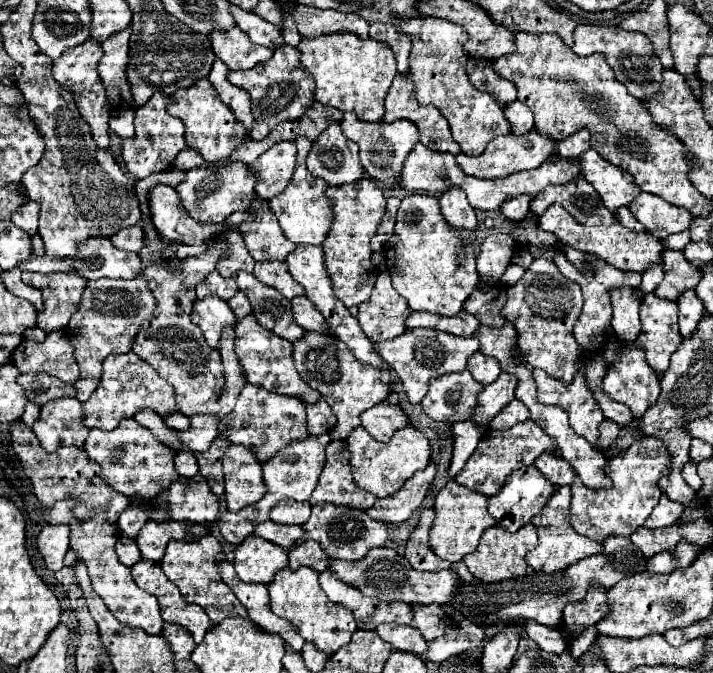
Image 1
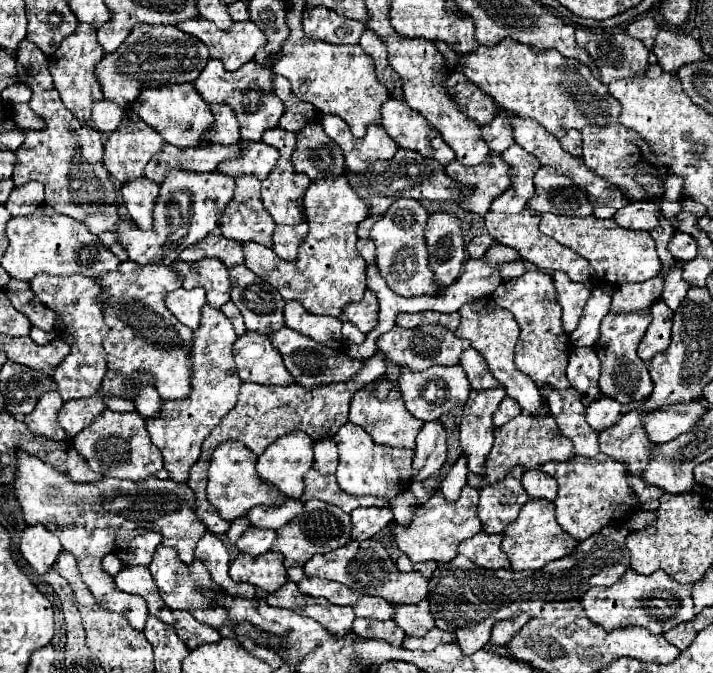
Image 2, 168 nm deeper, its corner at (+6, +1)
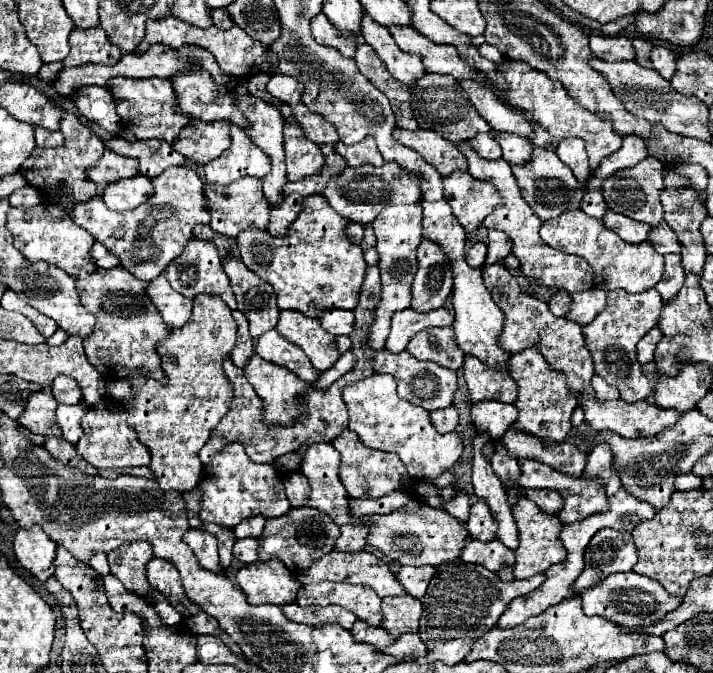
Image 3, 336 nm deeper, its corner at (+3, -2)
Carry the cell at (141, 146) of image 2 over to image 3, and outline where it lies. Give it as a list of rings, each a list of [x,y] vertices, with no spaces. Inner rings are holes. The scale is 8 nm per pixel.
[[[106,150],[102,160],[88,170],[88,178],[96,184],[110,184],[122,178],[132,178],[138,174],[138,162],[122,154]]]

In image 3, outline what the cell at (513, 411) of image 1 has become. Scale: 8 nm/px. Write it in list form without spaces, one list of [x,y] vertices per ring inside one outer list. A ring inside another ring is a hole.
[[[486,400],[472,406],[472,422],[476,430],[486,430],[494,440],[502,438],[504,430],[516,422],[516,416],[518,410],[514,404]]]

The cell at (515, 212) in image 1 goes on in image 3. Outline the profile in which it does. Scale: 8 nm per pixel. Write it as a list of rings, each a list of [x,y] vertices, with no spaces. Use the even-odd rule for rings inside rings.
[[[502,134],[500,146],[504,150],[504,160],[508,164],[526,164],[532,158],[532,144],[526,138],[514,134]]]

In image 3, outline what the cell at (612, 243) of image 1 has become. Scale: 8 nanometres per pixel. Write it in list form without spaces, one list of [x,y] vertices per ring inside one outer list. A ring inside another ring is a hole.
[[[582,210],[564,212],[558,218],[544,222],[540,228],[540,238],[556,250],[584,258],[594,272],[596,286],[602,290],[624,288],[626,292],[646,292],[646,290],[654,288],[654,284],[662,278],[664,256],[660,256],[654,250],[652,242],[648,242],[648,240],[644,240],[640,244],[622,242],[622,238],[618,238],[618,234],[614,234],[610,228],[606,228],[600,220],[586,216]]]

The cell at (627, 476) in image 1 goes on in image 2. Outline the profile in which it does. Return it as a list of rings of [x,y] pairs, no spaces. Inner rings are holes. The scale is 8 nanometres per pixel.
[[[599,453],[593,459],[577,455],[573,461],[567,463],[549,461],[539,465],[539,471],[547,473],[557,481],[559,493],[553,501],[557,523],[563,527],[563,531],[567,531],[577,541],[589,539],[593,533],[601,531],[601,527],[617,523],[619,507],[621,509],[635,507],[635,495],[631,495],[631,489],[627,487],[627,471],[623,463],[615,463],[611,461],[611,457],[603,453]]]

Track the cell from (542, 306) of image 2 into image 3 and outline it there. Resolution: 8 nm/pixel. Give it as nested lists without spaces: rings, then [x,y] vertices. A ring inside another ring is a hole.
[[[534,346],[514,354],[510,358],[508,366],[510,366],[510,374],[516,380],[518,390],[520,390],[518,398],[514,402],[514,406],[518,408],[518,418],[514,422],[514,428],[522,430],[522,432],[530,432],[530,434],[540,436],[542,440],[550,440],[550,442],[564,440],[572,428],[570,416],[572,416],[574,408],[578,406],[576,396],[568,388],[566,376],[562,372],[550,370],[550,364],[542,358],[538,348],[534,348]]]

